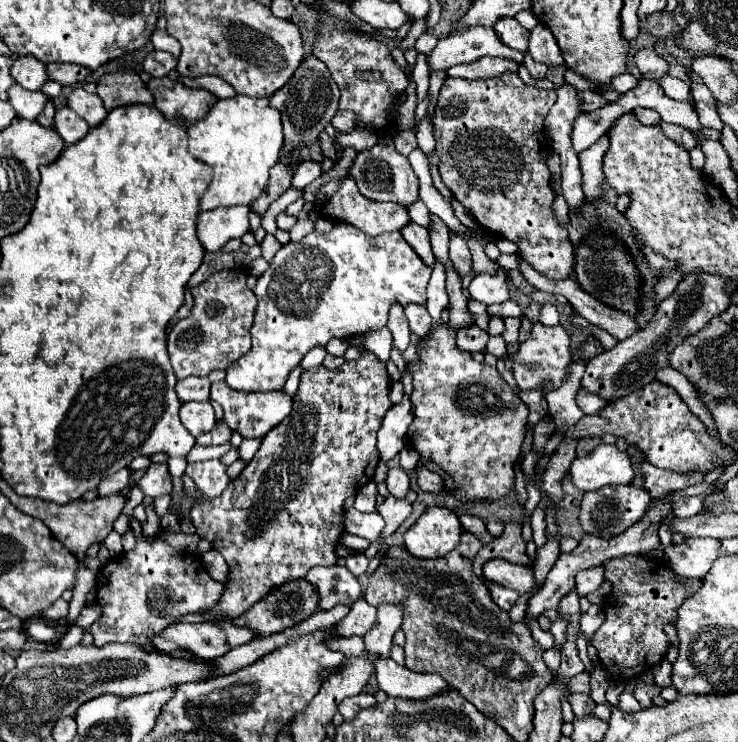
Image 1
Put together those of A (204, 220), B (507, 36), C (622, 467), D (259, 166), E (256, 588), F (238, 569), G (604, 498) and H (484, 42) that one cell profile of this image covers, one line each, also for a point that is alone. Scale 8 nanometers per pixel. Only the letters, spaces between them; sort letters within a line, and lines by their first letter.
A
B
C
D
E F
G
H

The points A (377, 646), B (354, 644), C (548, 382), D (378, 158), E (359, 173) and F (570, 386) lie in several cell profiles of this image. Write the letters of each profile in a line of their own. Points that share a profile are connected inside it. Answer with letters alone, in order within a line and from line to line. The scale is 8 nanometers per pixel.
A
B
C
D E
F

